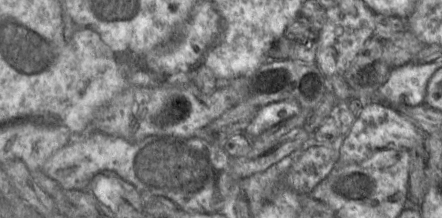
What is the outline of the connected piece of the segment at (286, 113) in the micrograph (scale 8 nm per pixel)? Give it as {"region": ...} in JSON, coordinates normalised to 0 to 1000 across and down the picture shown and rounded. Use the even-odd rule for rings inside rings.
{"region":[[[640,459],[609,472],[581,505],[552,610],[561,628],[581,628],[615,578],[654,546],[681,514],[670,459]]]}

